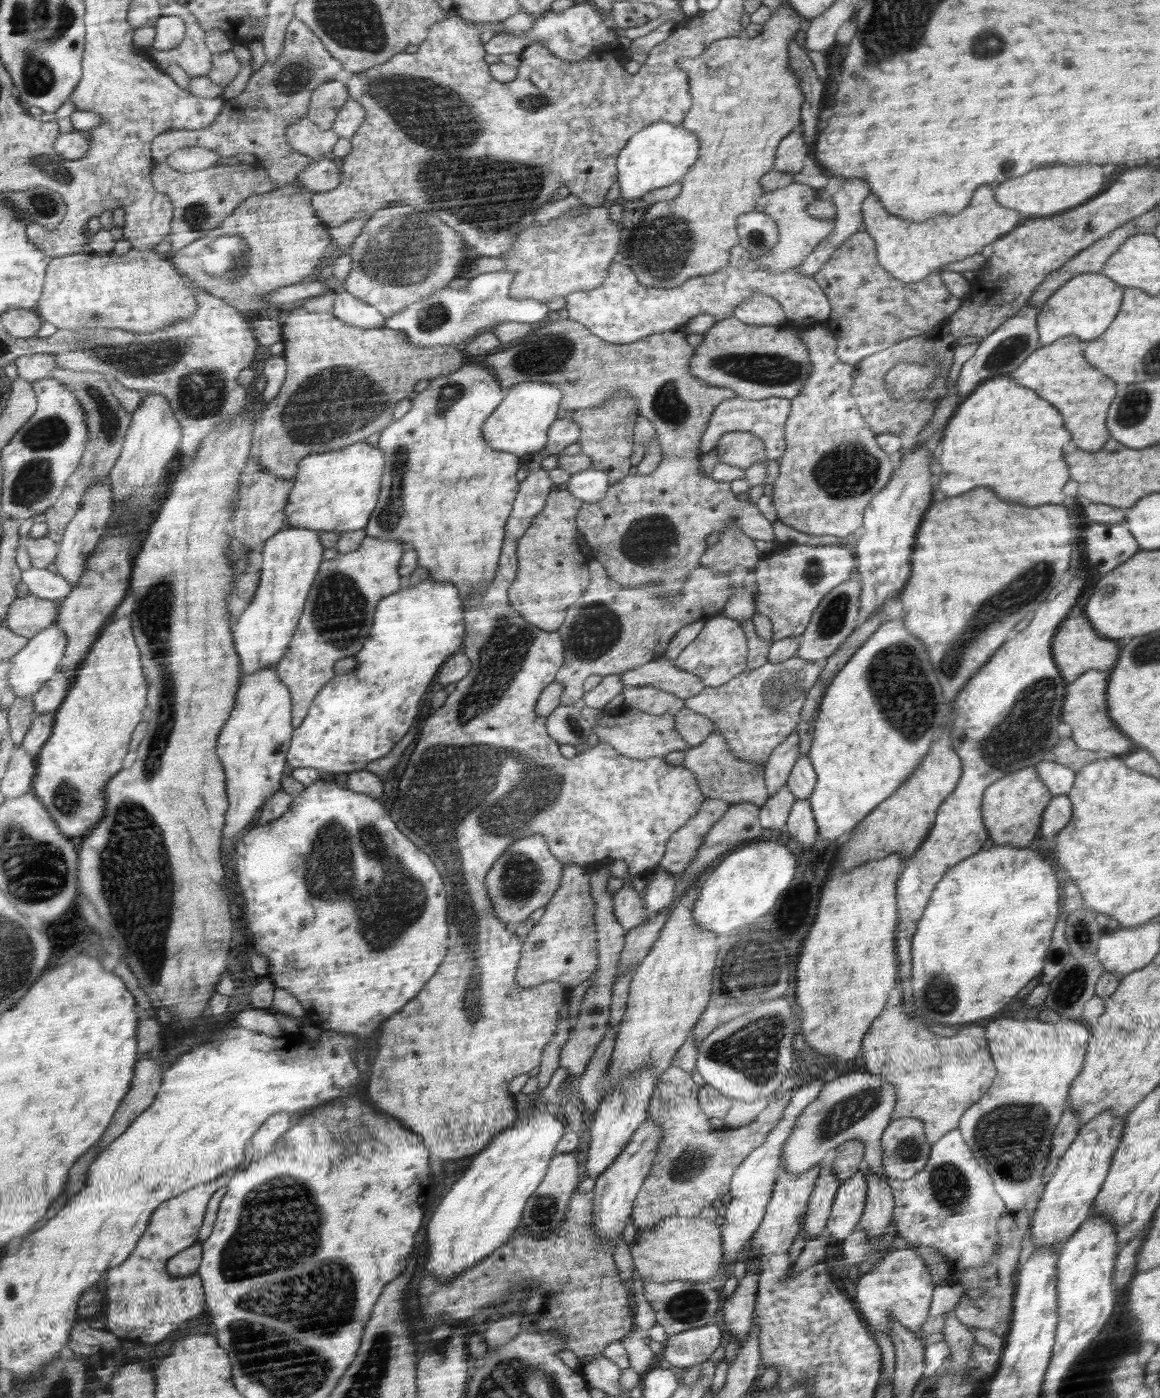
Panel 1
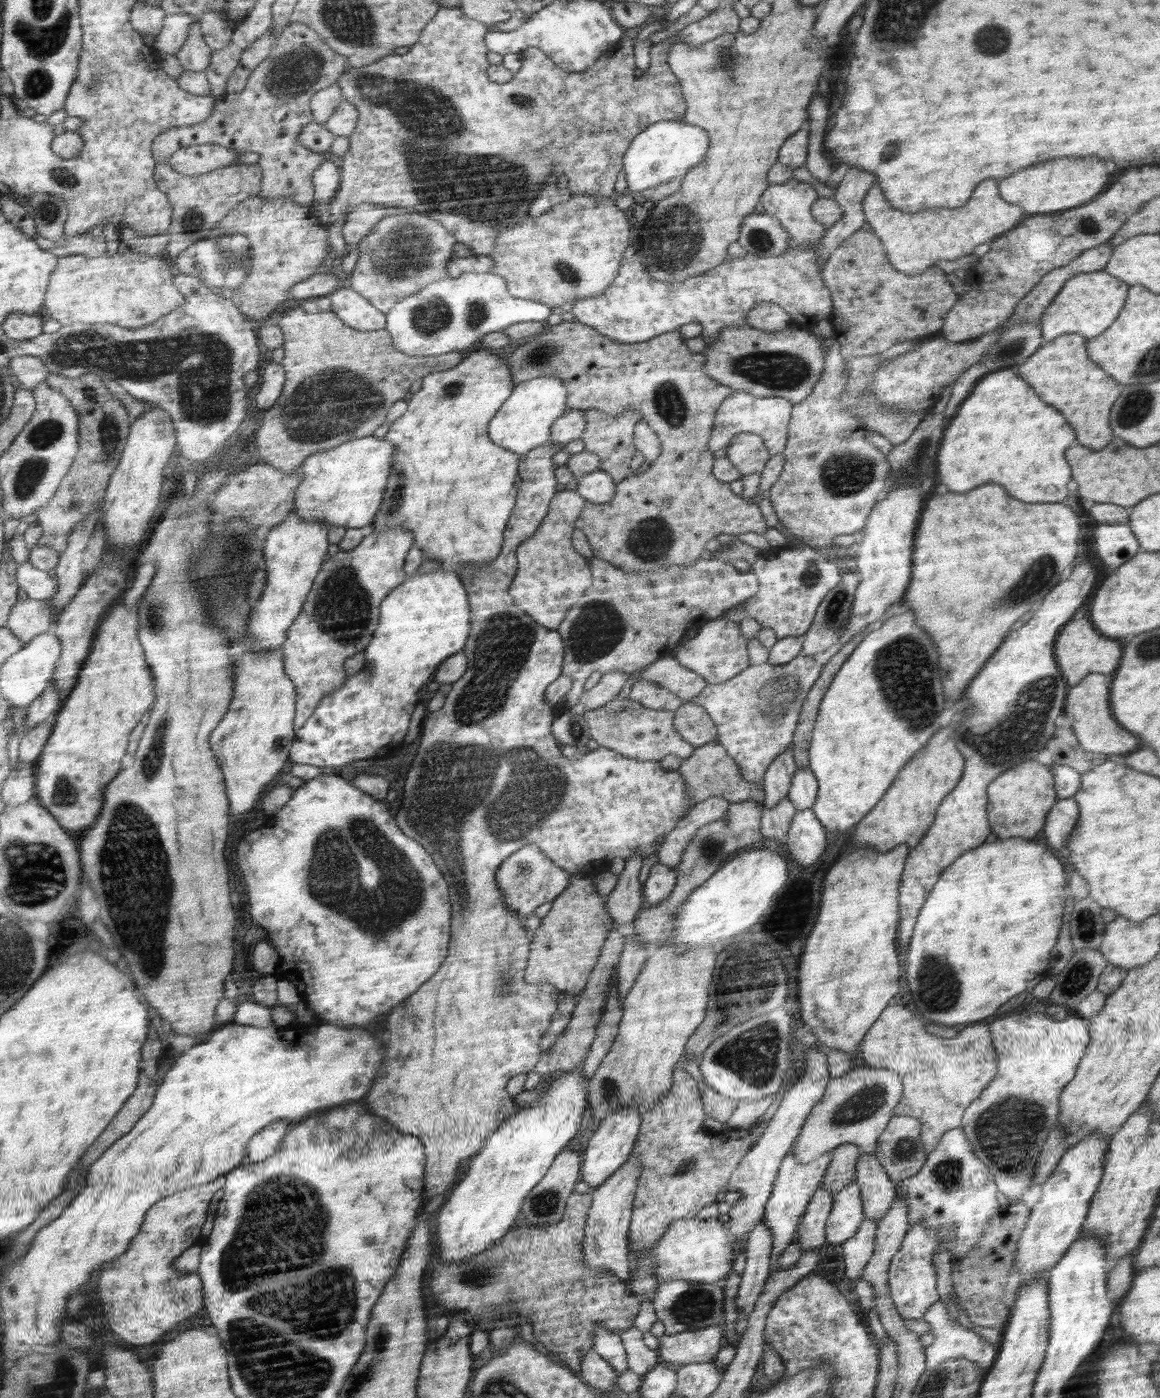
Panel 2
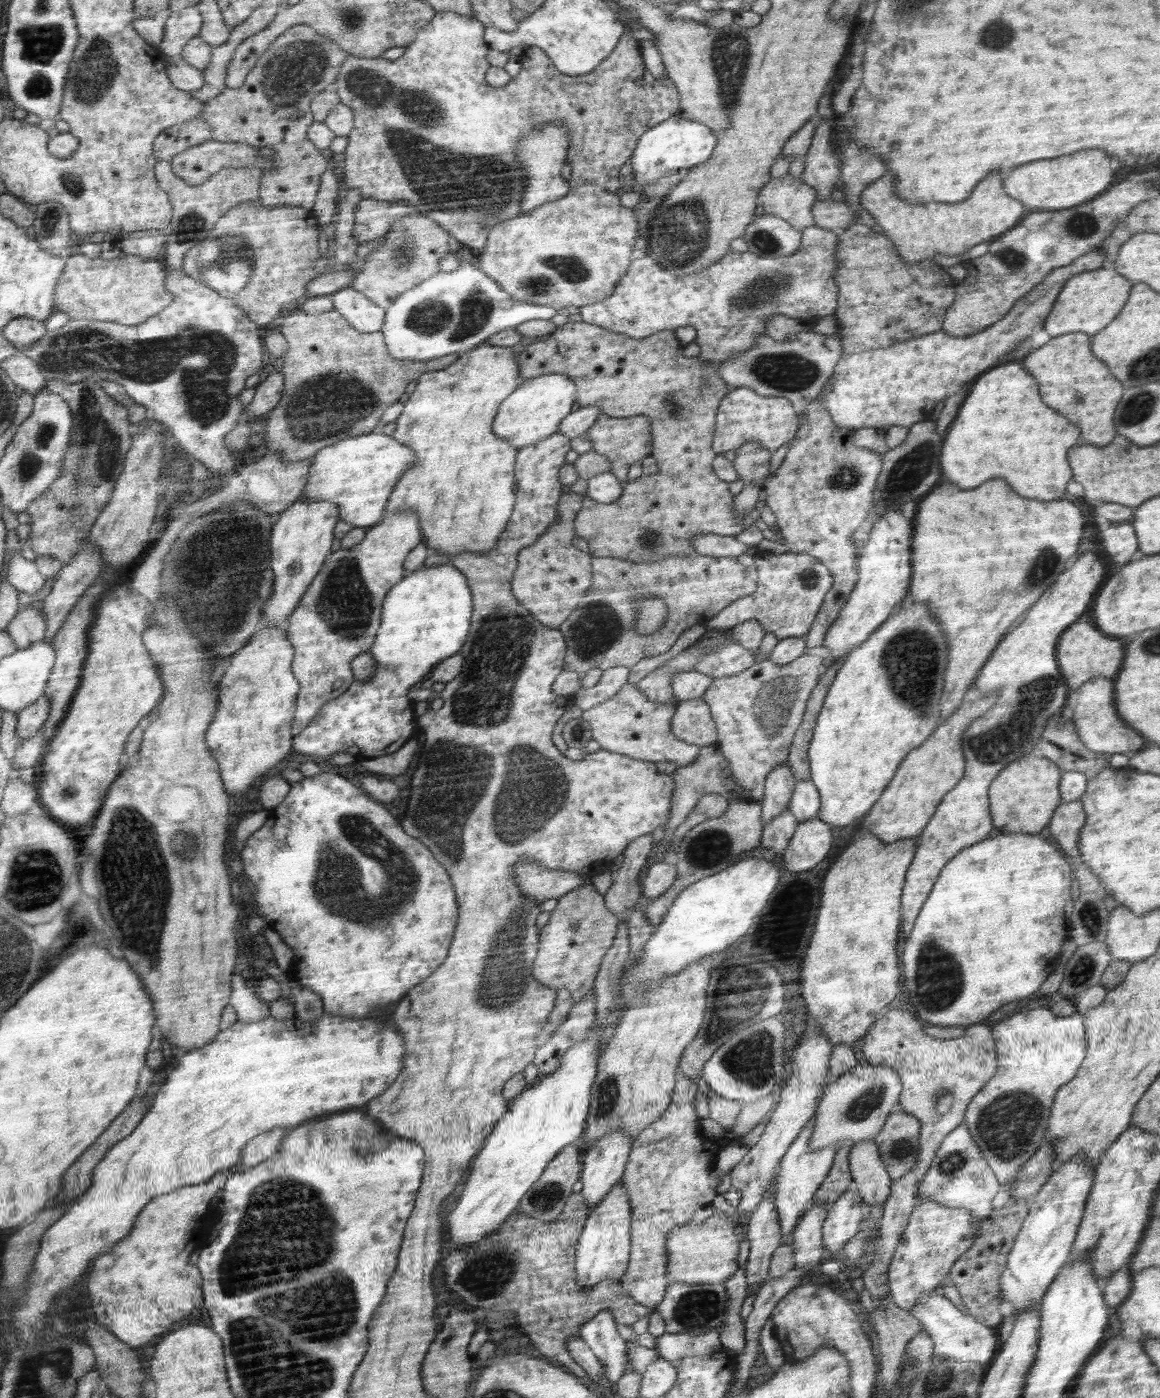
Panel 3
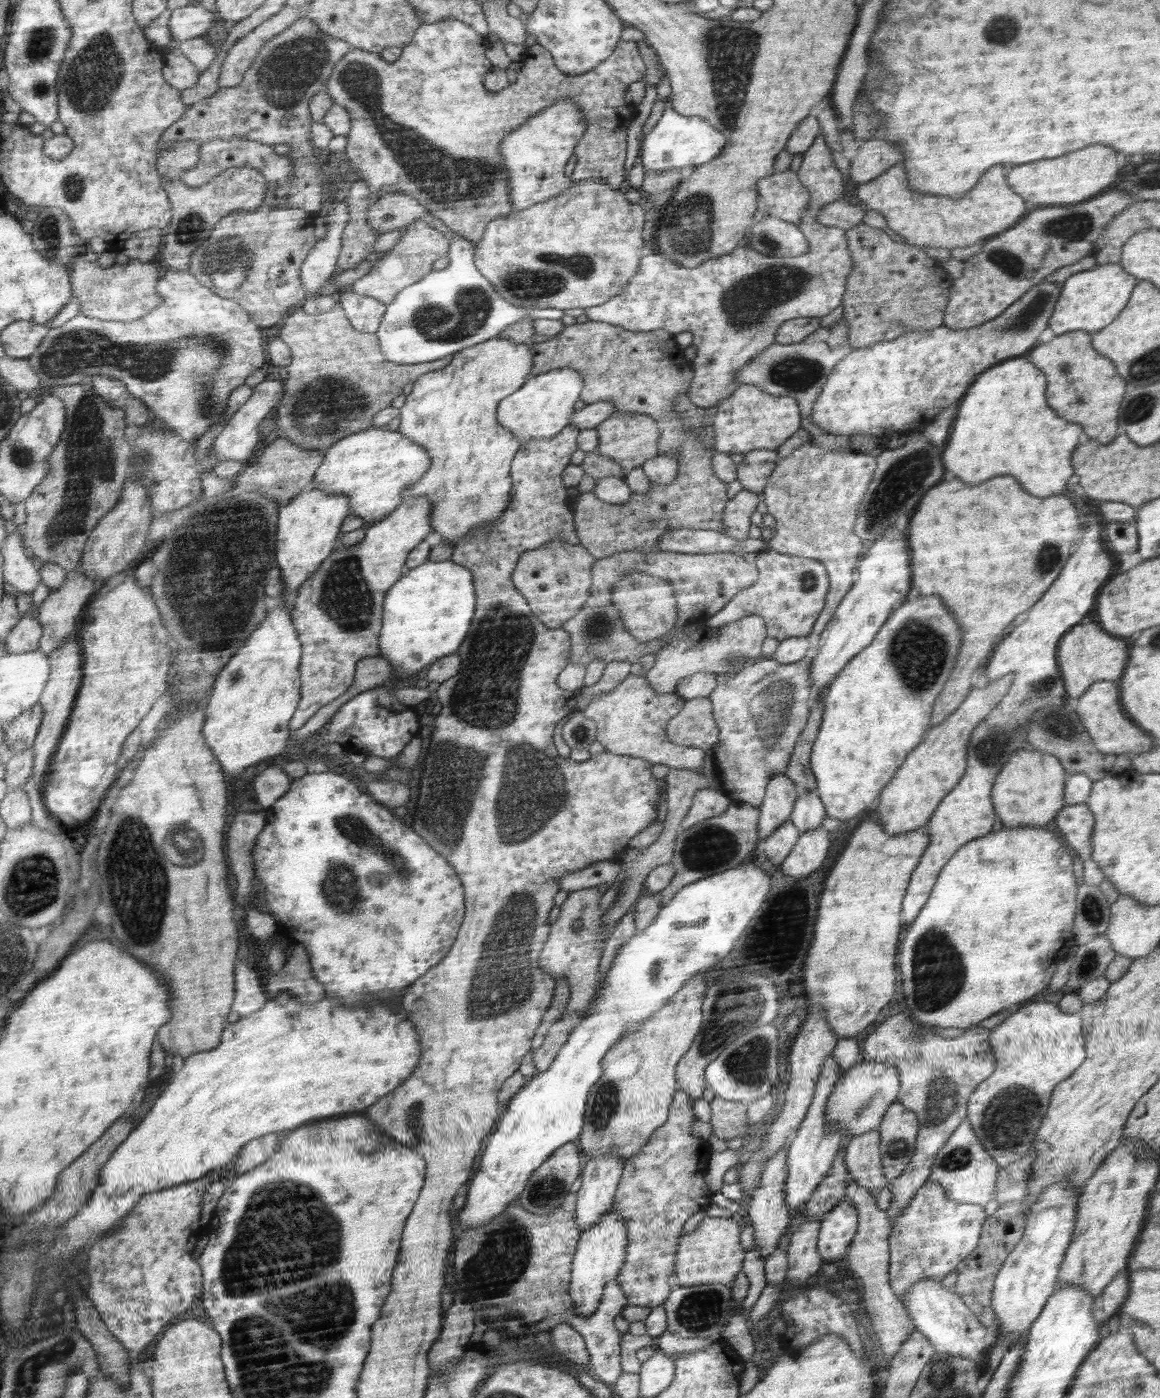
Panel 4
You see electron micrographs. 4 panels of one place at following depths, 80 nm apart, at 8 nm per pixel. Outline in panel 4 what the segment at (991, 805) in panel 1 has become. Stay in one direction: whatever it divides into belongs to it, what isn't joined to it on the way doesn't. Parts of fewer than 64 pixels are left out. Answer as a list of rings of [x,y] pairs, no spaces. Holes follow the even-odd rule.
[[[1031,746],[1012,753],[1012,757],[1000,770],[992,788],[992,805],[997,820],[1007,828],[1045,827],[1055,818],[1058,811],[1066,806],[1064,786],[1067,776],[1062,763],[1055,755],[1042,753]]]

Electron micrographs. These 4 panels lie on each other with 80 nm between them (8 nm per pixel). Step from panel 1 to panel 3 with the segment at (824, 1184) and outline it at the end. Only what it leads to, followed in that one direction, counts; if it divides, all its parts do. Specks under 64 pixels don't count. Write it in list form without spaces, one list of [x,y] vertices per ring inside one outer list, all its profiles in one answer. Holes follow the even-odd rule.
[[[813,1204],[794,1228],[789,1243],[794,1252],[794,1270],[811,1272],[818,1269],[822,1258],[822,1228],[829,1209],[826,1204]]]

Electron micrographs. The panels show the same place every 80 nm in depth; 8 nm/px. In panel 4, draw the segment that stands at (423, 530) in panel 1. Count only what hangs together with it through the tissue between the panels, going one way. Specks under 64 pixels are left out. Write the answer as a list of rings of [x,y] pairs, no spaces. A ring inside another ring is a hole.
[[[498,337],[488,339],[457,352],[442,370],[421,375],[404,406],[399,408],[400,424],[397,431],[423,446],[432,462],[420,480],[401,492],[401,500],[403,502],[415,496],[425,496],[431,502],[431,508],[434,508],[431,512],[432,531],[441,534],[443,540],[452,541],[456,545],[472,529],[496,522],[506,506],[509,506],[512,490],[510,462],[514,462],[522,444],[518,436],[499,425],[497,405],[503,398],[523,387],[530,377],[533,364],[530,346],[525,343]]]

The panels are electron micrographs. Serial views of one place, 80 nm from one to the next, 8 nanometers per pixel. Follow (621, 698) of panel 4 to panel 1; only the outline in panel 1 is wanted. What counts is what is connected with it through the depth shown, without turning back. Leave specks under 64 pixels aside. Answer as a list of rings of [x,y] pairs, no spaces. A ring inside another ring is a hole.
[[[624,704],[610,711],[601,710],[597,722],[591,724],[591,729],[600,742],[610,744],[616,752],[632,759],[662,758],[671,752],[688,752],[692,748],[678,735],[674,716],[669,713],[664,716],[648,714],[636,708],[626,707]]]

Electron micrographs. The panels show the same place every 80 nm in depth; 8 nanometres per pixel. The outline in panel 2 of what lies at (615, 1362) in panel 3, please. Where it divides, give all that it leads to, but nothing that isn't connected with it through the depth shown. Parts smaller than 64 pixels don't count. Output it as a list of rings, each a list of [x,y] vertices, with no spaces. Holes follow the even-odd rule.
[[[599,1324],[593,1330],[592,1338],[594,1338],[592,1351],[598,1353],[604,1360],[607,1360],[610,1366],[617,1372],[617,1376],[620,1376],[628,1369],[627,1352],[619,1334]]]

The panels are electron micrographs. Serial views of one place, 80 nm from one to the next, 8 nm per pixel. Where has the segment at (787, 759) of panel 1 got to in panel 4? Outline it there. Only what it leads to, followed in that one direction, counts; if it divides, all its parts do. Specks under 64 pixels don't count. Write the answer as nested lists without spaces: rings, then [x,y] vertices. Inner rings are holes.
[[[774,775],[768,783],[768,800],[759,807],[757,846],[770,836],[786,819],[790,818],[801,792],[786,775]]]

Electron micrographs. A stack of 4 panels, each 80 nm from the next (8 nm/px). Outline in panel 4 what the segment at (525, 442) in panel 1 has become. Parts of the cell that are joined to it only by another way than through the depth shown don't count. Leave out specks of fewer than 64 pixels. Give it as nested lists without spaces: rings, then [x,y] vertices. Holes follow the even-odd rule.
[[[557,368],[538,376],[530,376],[527,382],[500,405],[500,422],[504,424],[514,436],[523,442],[549,439],[559,434],[570,424],[574,416],[574,404],[580,400],[584,384],[584,377],[573,368]]]

